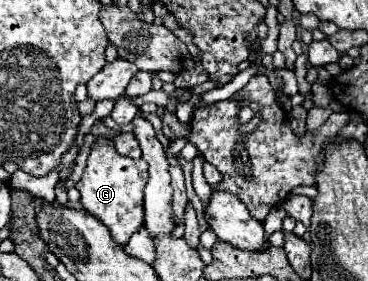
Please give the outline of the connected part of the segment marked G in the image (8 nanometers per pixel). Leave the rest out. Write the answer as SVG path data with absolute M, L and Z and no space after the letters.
M95 137L87 167L75 187L81 193L83 209L95 215L111 231L119 245L125 245L129 237L143 225L143 187L147 185L147 179L149 167L143 159L123 157L115 151L115 145L109 137Z

